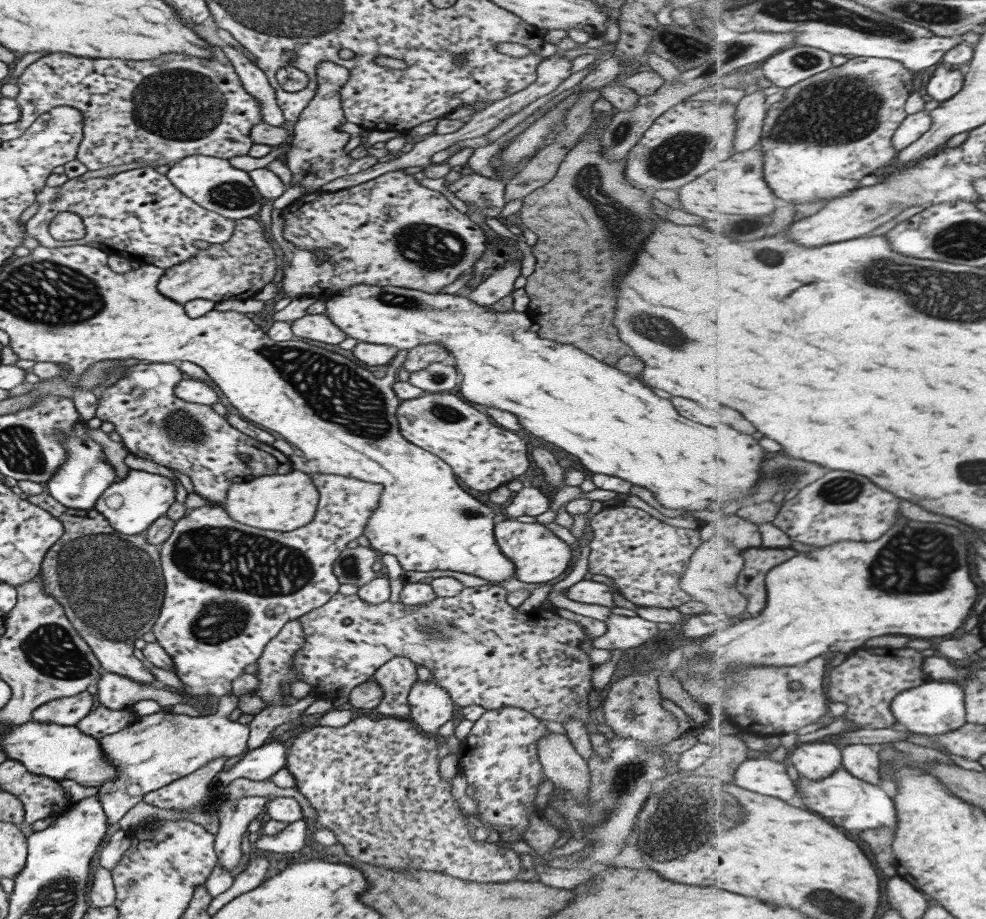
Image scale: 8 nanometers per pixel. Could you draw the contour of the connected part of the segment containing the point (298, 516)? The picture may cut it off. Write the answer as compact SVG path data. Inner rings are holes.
M300 470L289 474L262 476L252 482L234 484L230 486L226 496L228 498L226 498L224 510L236 522L242 522L254 528L262 528L262 530L278 530L278 532L296 530L310 524L321 497L311 476Z

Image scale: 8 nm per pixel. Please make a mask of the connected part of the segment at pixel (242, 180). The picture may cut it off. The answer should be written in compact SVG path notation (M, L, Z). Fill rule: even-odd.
M194 154L175 162L166 173L166 177L178 190L202 208L221 214L224 218L231 218L233 221L256 214L265 201L254 186L249 172L233 167L228 159Z

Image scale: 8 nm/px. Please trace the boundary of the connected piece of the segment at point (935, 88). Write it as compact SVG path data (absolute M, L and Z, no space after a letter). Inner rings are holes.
M941 64L927 85L927 94L943 102L954 98L964 87L967 72L949 64Z

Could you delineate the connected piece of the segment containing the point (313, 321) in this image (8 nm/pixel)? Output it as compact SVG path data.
M306 314L291 322L291 330L299 340L305 338L330 345L339 345L349 338L325 314Z

